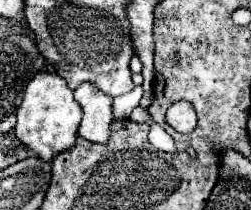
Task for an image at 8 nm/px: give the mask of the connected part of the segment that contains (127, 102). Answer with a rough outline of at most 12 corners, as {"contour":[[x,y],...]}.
{"contour":[[143,88],[113,99],[113,119],[127,119],[139,106]]}

